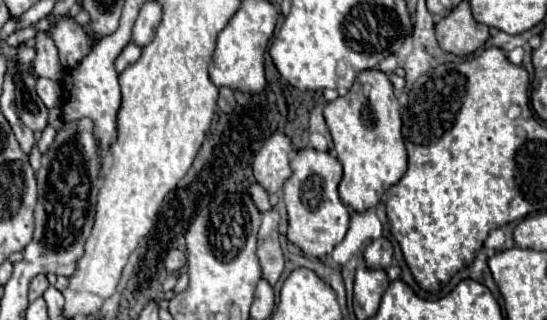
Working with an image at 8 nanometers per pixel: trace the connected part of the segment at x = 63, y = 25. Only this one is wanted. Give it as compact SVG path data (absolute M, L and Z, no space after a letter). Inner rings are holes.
M71 16L57 18L55 26L51 28L51 38L59 50L59 60L65 70L75 68L97 44L95 36L89 36L81 24L75 22Z

